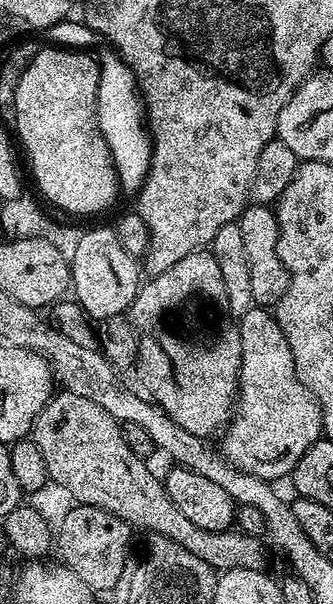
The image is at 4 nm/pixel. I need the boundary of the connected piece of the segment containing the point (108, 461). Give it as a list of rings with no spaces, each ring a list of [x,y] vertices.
[[[57,390],[33,421],[30,438],[38,445],[42,461],[46,461],[49,480],[66,489],[77,504],[106,509],[106,513],[122,517],[133,529],[141,527],[141,532],[170,537],[170,541],[178,541],[182,549],[190,549],[198,561],[206,561],[217,573],[265,566],[265,544],[257,536],[243,535],[238,529],[198,529],[194,521],[188,520],[164,492],[161,476],[156,476],[147,467],[149,464],[126,445],[123,426],[102,405],[78,397],[78,393]]]

